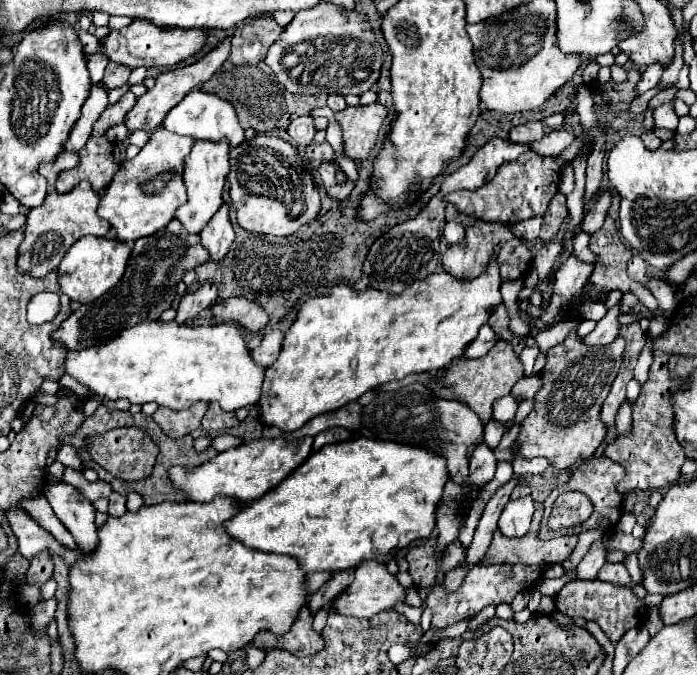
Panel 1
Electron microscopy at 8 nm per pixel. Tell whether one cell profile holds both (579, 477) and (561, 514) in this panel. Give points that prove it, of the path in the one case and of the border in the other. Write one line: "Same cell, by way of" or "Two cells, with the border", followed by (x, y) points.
Two cells, with the border (554, 503), (562, 493), (580, 492), (588, 496), (593, 505), (593, 513), (588, 521), (584, 521), (584, 523), (580, 523), (580, 525), (573, 528)

